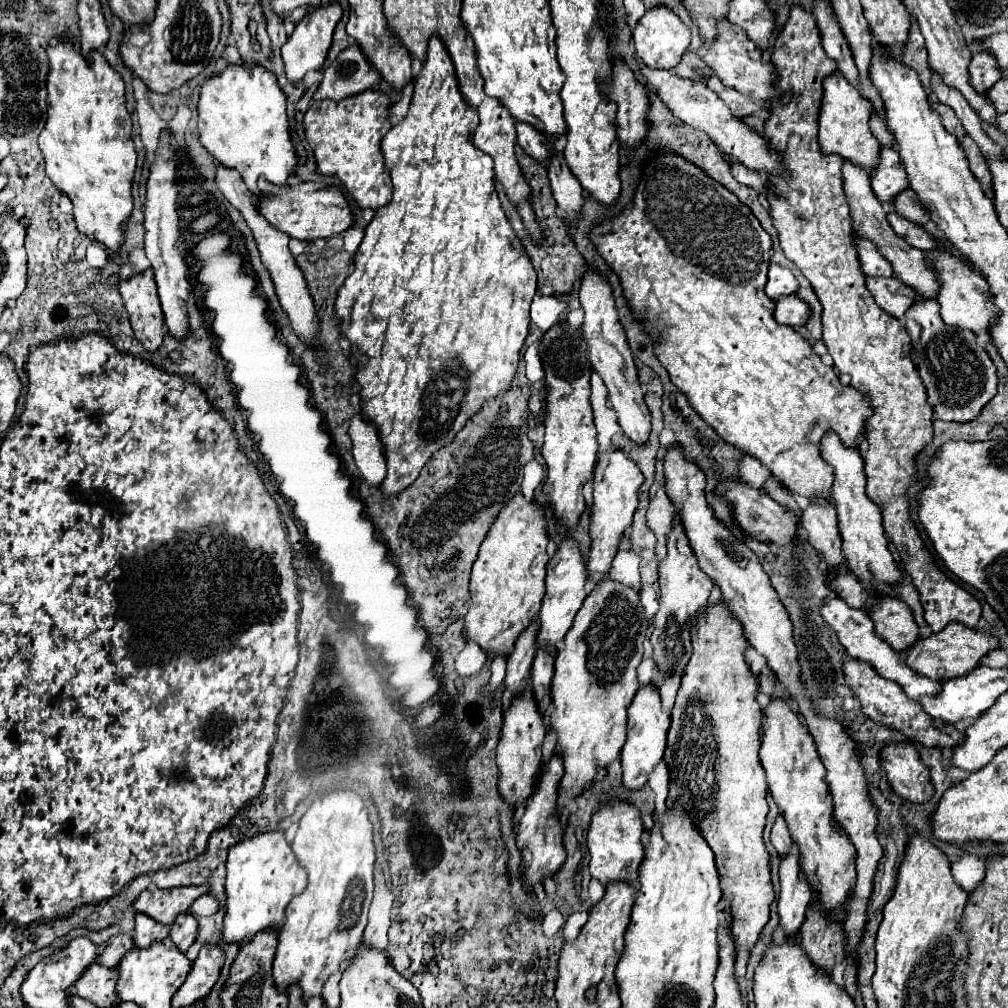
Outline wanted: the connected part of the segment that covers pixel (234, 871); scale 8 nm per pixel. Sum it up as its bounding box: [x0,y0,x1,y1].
[224,830,308,942]

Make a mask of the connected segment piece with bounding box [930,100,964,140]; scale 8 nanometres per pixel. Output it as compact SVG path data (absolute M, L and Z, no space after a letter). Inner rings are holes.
M932 100L930 106L940 114L940 118L942 118L942 126L944 126L950 134L954 134L958 140L962 140L962 136L964 136L964 128L962 128L960 120L956 118L956 114L952 112L952 108L948 108L946 104L942 104L942 102L938 102L938 100Z

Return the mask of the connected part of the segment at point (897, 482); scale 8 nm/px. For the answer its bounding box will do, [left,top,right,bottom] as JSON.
[764,4,982,632]

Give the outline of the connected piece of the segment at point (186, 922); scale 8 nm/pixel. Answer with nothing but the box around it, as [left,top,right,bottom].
[172,914,198,952]

